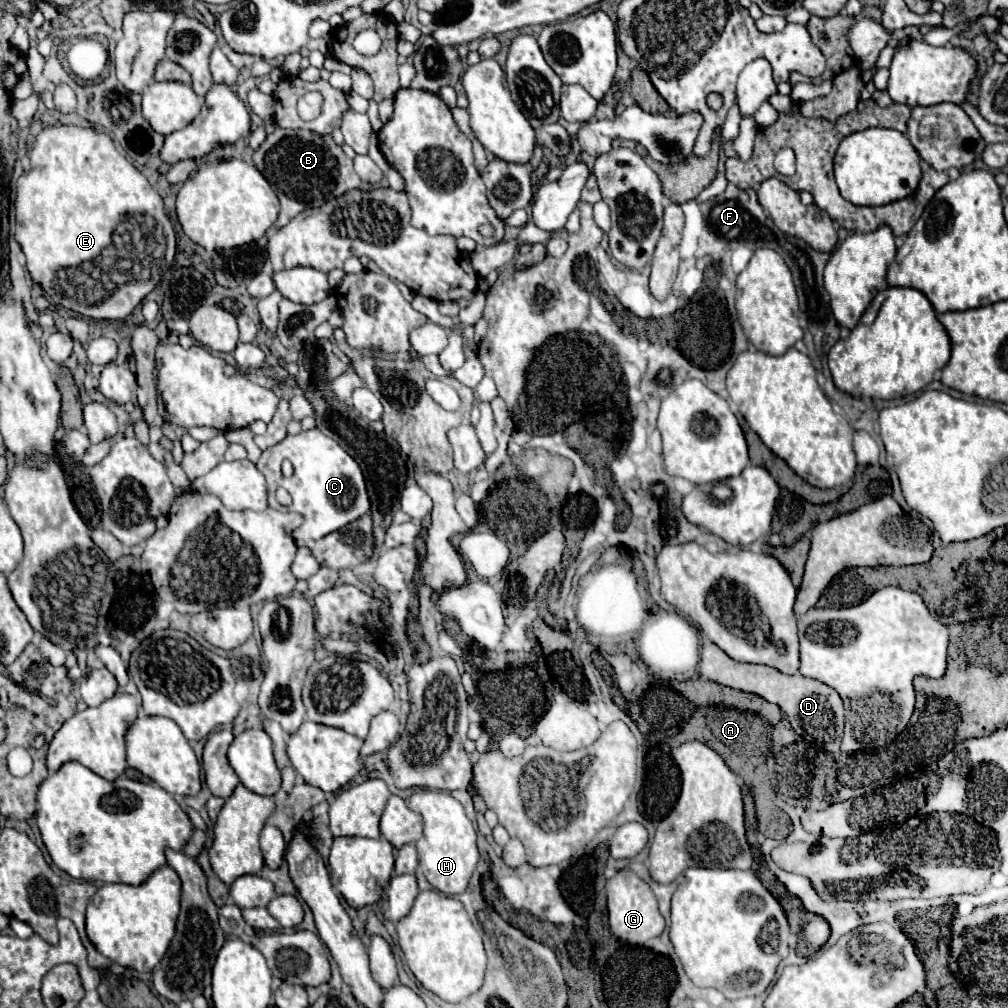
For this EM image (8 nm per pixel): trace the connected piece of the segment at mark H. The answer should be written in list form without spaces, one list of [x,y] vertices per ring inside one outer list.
[[[418,790],[410,796],[408,808],[420,812],[424,818],[424,836],[416,842],[422,874],[432,884],[432,888],[444,894],[462,894],[478,862],[476,830],[468,820],[464,806],[448,792]]]

